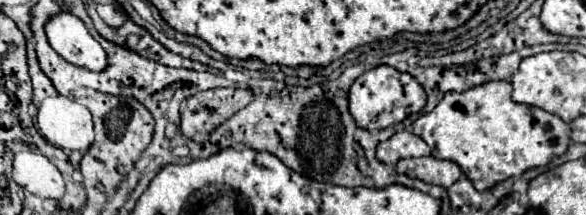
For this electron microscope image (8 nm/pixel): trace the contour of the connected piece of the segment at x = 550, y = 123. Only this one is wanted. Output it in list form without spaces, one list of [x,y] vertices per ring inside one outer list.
[[[505,80],[485,82],[465,92],[447,92],[433,112],[415,120],[413,132],[427,142],[433,156],[453,160],[477,190],[521,176],[529,168],[545,166],[569,146],[567,124],[541,108],[517,104],[511,98],[511,84]]]

